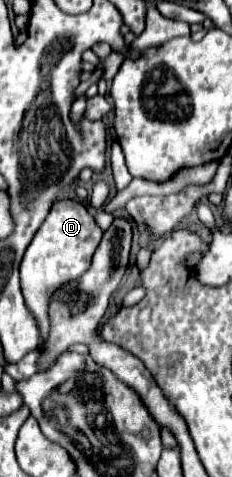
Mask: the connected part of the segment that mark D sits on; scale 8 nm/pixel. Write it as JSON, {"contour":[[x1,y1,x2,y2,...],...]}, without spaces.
{"contour":[[61,199,55,201,47,219,35,233,33,243,27,247,25,257,21,261,21,289,27,307,33,311,33,315,39,321,43,339,47,337,47,329,49,329,49,319,47,319,49,295,61,283,77,279,89,269,91,247,95,249,99,245,99,239,101,239,101,229,95,225,93,215,89,215,81,203,73,199]]}

